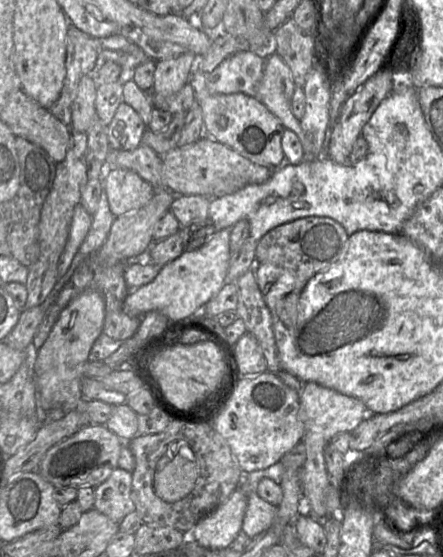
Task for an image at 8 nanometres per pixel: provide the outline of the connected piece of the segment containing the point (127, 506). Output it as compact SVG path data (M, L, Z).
M115 468L110 476L95 488L94 509L120 523L126 515L135 511L131 486L132 473Z

